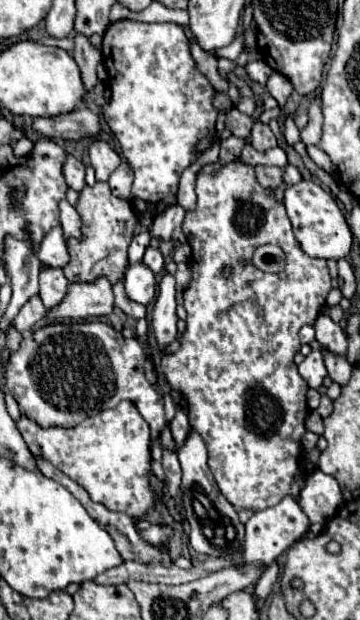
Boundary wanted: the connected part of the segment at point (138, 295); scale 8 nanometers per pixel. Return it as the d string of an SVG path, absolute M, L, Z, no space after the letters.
M135 264L135 266L127 268L125 292L127 292L129 300L147 306L155 296L155 286L157 286L155 276L145 264Z

